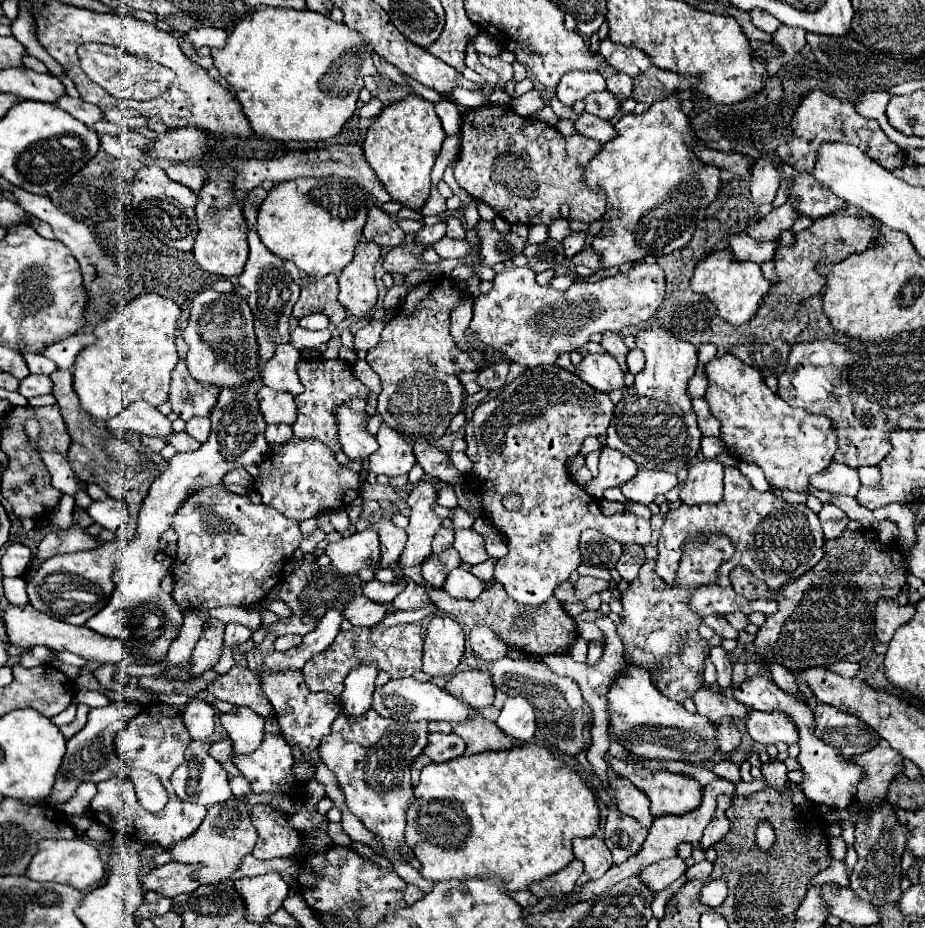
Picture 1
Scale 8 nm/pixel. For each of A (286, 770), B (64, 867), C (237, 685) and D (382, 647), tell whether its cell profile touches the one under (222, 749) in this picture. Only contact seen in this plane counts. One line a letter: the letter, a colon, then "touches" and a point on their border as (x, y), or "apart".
A: touches (235, 764)
B: apart
C: apart
D: apart

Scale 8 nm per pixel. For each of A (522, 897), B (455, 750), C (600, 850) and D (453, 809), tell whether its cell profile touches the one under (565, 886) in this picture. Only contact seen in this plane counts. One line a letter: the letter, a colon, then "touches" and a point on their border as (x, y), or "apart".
A: touches (534, 893)
B: apart
C: touches (581, 861)
D: touches (551, 874)

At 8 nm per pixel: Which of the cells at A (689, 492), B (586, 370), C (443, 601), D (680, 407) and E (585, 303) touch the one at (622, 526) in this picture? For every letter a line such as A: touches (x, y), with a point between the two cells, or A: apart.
A: apart
B: touches (588, 383)
C: touches (519, 602)
D: touches (611, 420)
E: touches (541, 364)

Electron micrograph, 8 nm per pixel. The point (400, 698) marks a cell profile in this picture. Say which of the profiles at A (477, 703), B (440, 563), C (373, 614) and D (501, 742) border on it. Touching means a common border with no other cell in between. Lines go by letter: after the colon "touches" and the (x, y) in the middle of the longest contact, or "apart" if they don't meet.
A: touches (459, 700)
B: apart
C: apart
D: touches (464, 720)

